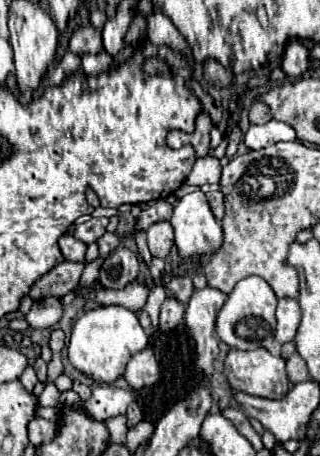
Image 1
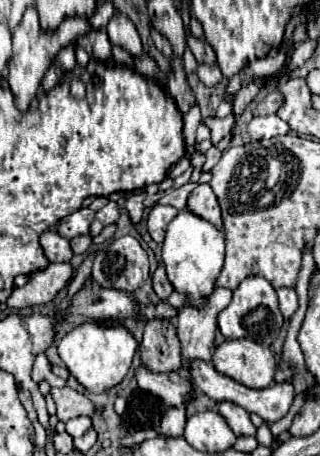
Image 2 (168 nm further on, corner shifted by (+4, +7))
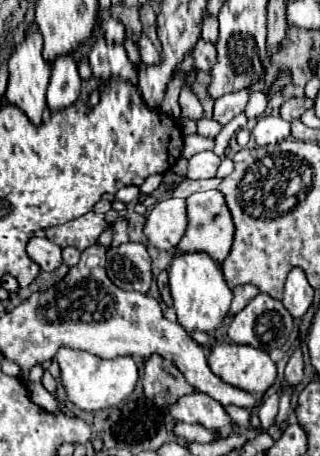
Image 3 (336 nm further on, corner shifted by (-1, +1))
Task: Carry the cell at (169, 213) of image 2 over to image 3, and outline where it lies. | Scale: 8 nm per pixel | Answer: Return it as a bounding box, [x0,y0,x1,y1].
[144,199,186,253]

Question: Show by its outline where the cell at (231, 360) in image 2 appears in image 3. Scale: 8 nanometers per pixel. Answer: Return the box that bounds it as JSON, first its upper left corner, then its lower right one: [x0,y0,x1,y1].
[208,343,276,393]

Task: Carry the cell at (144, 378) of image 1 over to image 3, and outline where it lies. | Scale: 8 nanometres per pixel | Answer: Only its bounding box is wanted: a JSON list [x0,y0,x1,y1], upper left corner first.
[168,391,236,439]

